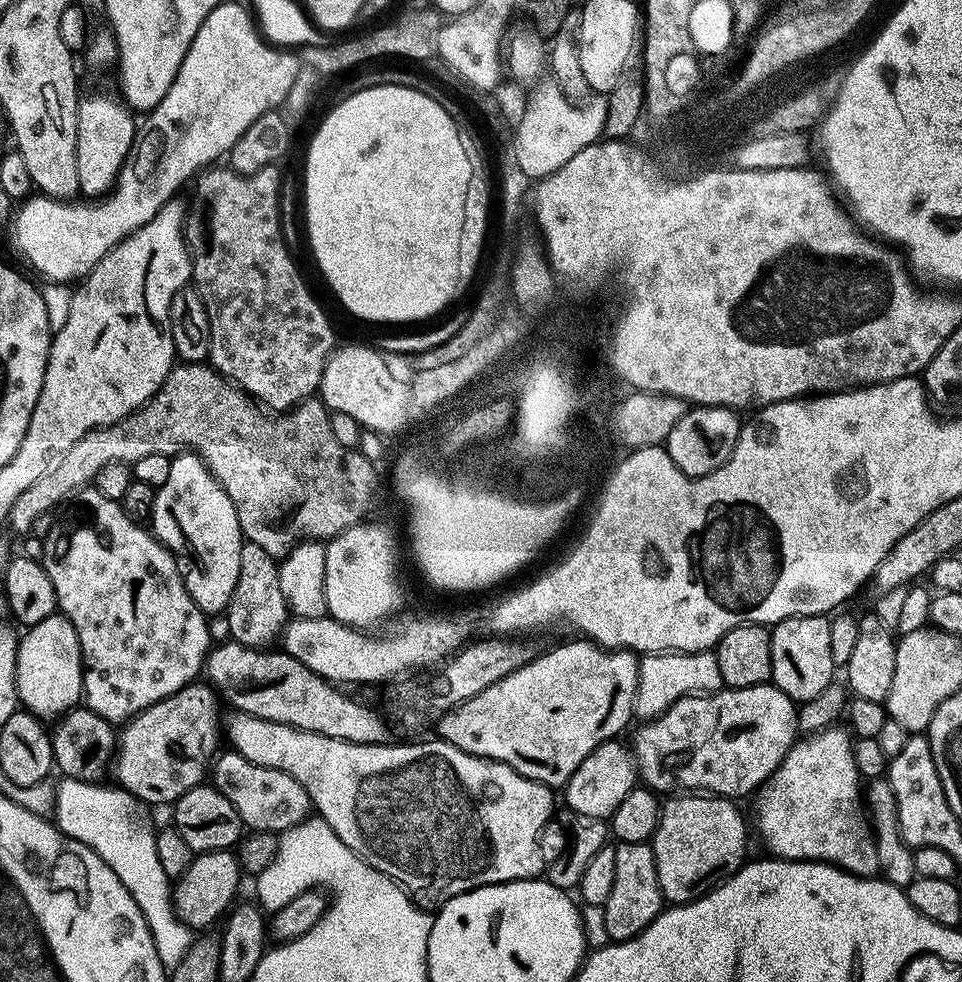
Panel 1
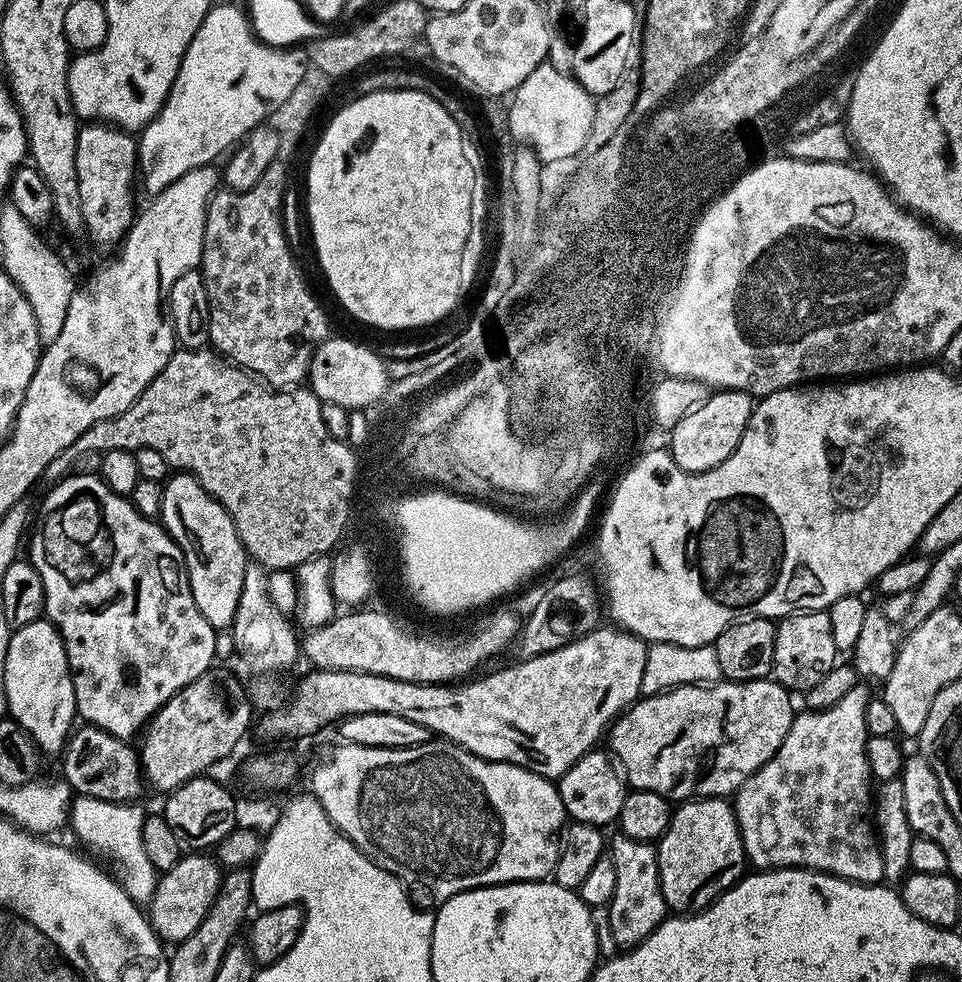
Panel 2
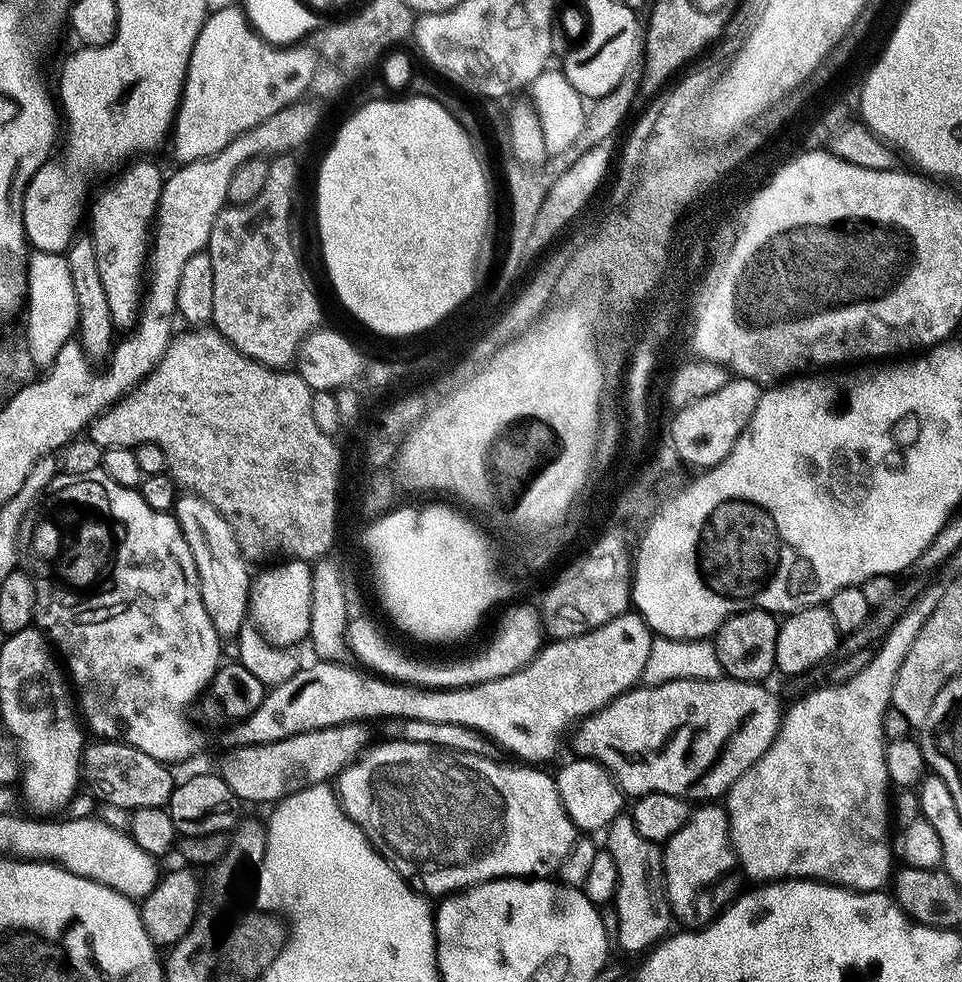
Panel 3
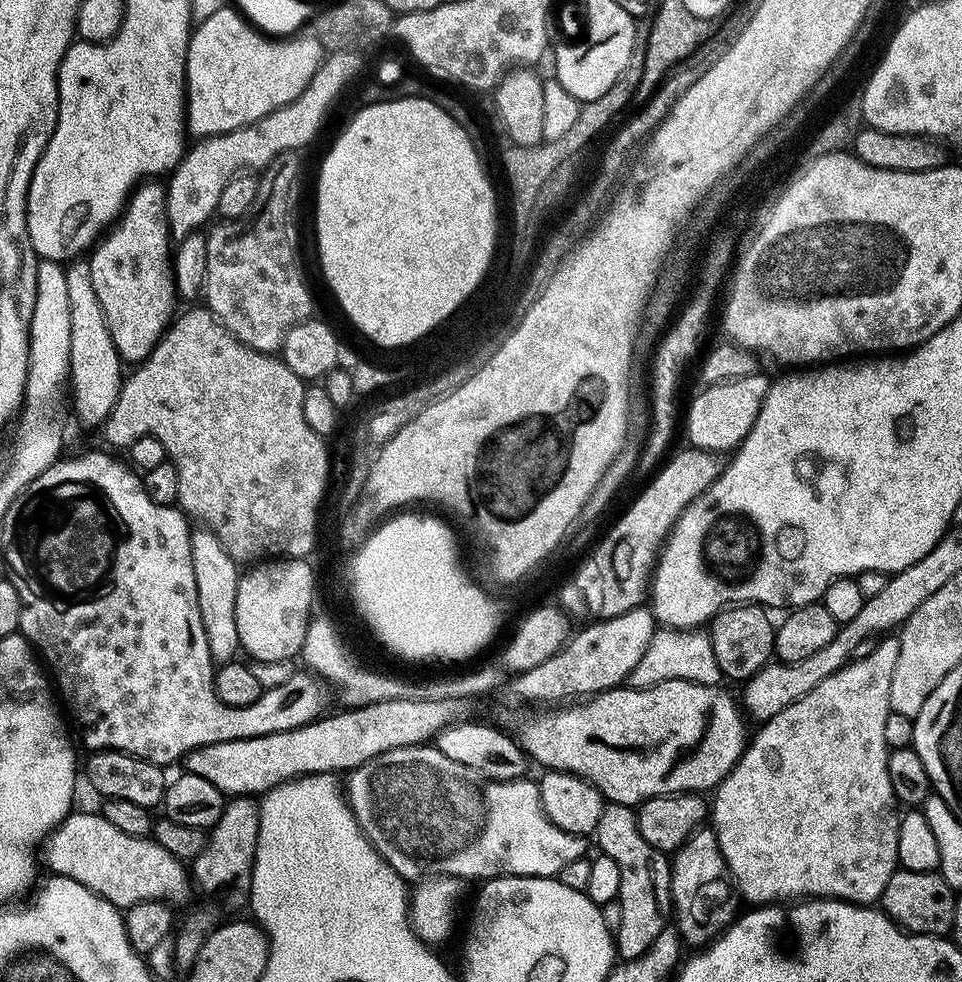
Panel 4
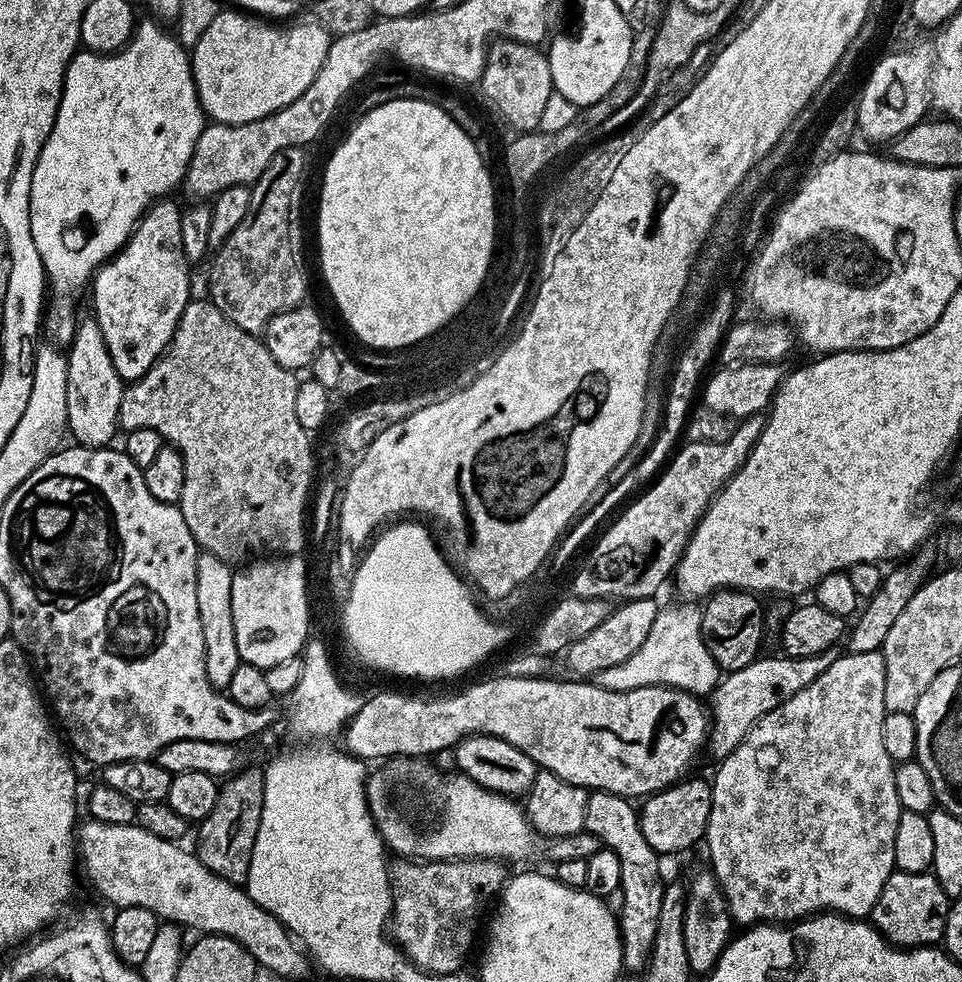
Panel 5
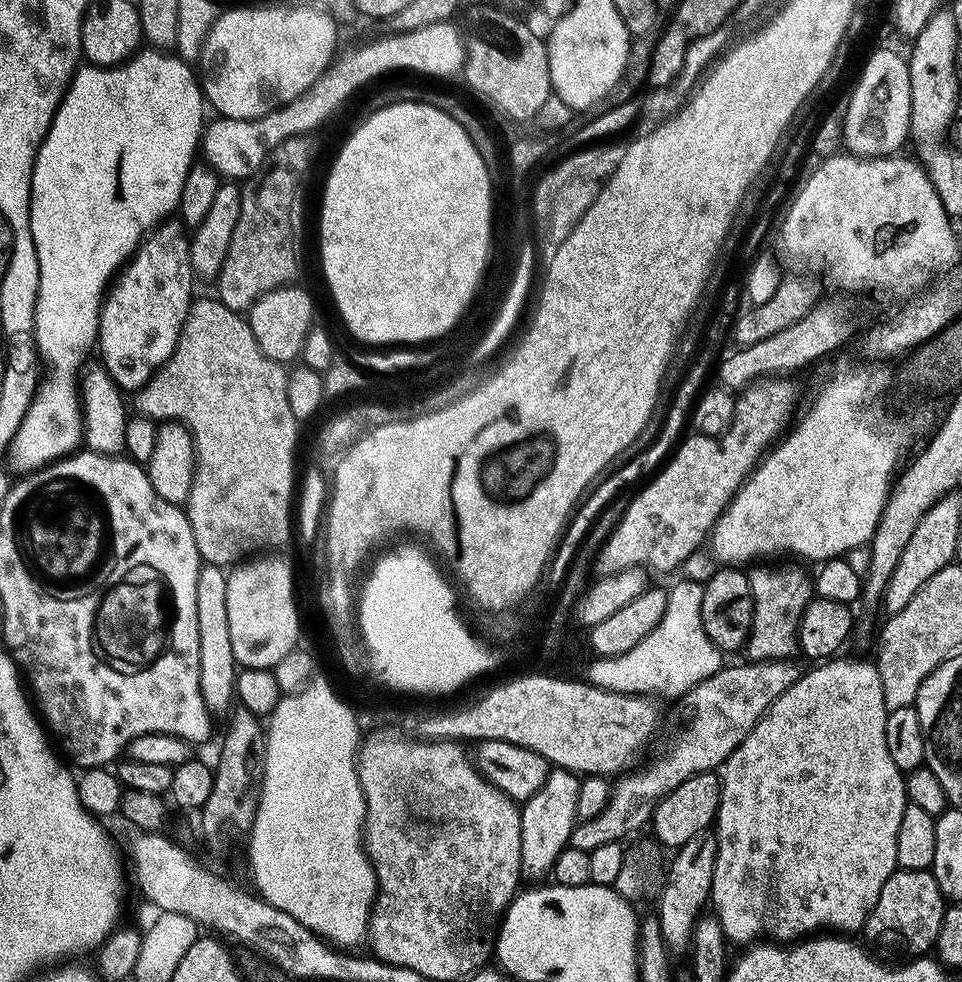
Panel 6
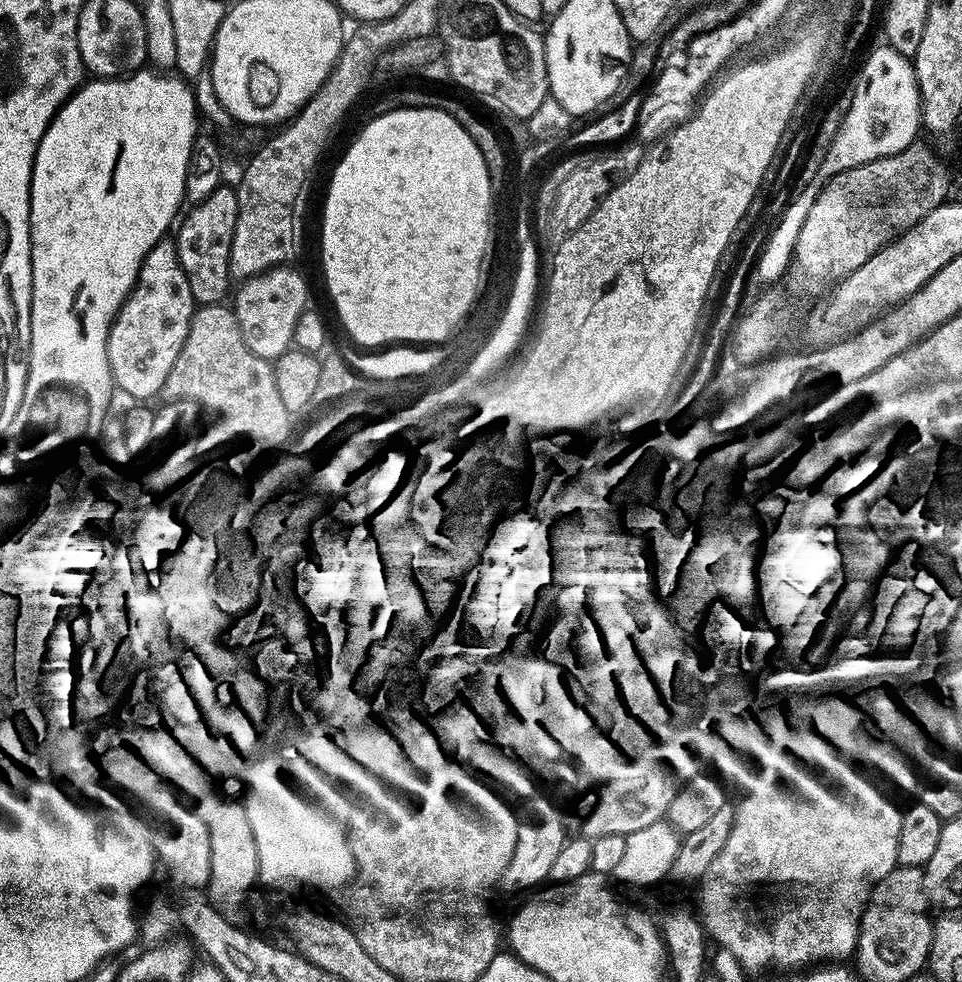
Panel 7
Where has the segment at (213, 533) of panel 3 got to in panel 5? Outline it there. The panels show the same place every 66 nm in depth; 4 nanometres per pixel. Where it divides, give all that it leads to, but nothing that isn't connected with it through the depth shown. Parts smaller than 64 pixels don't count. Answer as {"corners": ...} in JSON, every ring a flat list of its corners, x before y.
{"corners":[[204,552,196,557,196,593,198,594,198,619,202,621,202,642,206,654,206,674,213,688,227,690,234,670,241,658,238,641,234,639,234,610,230,606,230,586,234,575,233,565]]}

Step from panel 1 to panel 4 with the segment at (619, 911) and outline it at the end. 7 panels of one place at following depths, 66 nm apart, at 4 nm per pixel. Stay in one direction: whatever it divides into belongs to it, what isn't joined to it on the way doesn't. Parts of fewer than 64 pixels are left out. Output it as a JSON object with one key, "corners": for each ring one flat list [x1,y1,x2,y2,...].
{"corners":[[605,803,598,818,594,844,595,840,603,855,618,862,618,874,622,874,618,897,620,925,615,925,614,943,620,960,633,960,650,950,654,938,658,938,669,923,672,912,672,865,665,853,642,838,636,812,626,804]]}

